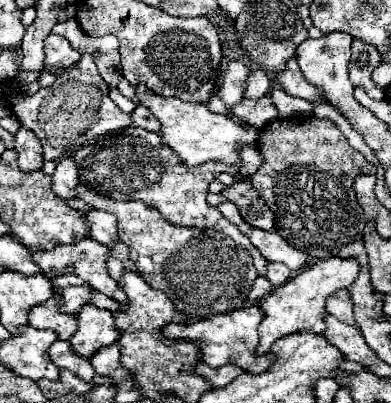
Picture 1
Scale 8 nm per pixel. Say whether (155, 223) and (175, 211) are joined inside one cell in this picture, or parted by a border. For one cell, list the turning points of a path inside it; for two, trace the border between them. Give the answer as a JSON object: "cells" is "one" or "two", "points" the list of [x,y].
{"cells":"two","points":[[85,186],[104,197],[109,197],[116,201],[143,201],[146,205],[158,209],[174,225],[213,229],[246,248]]}

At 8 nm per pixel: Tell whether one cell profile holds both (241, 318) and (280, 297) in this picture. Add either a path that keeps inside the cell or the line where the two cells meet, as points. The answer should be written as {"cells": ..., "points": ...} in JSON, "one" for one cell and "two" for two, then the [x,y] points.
{"cells":"two","points":[[257,304],[264,311],[265,317],[258,327],[260,340],[256,353],[258,355],[265,355],[270,352]]}

